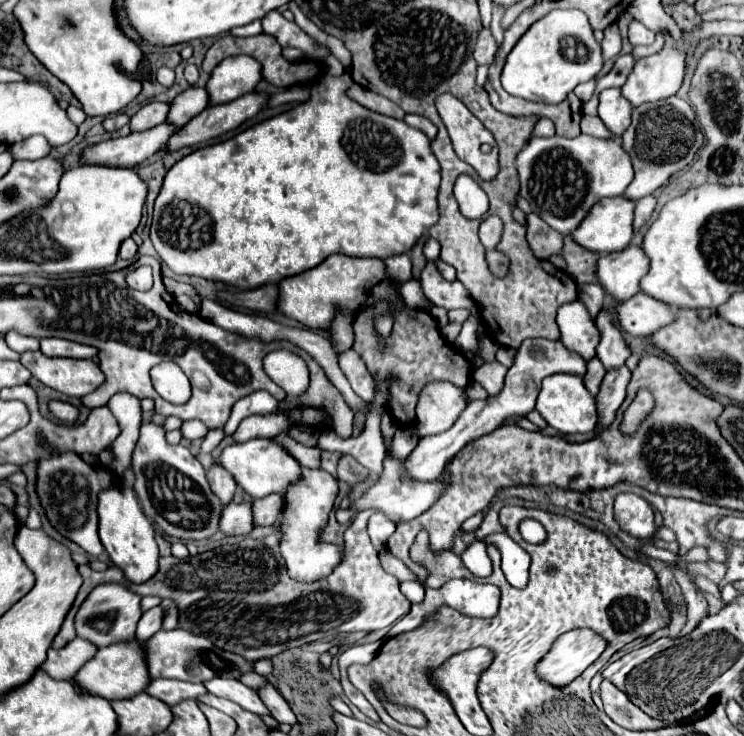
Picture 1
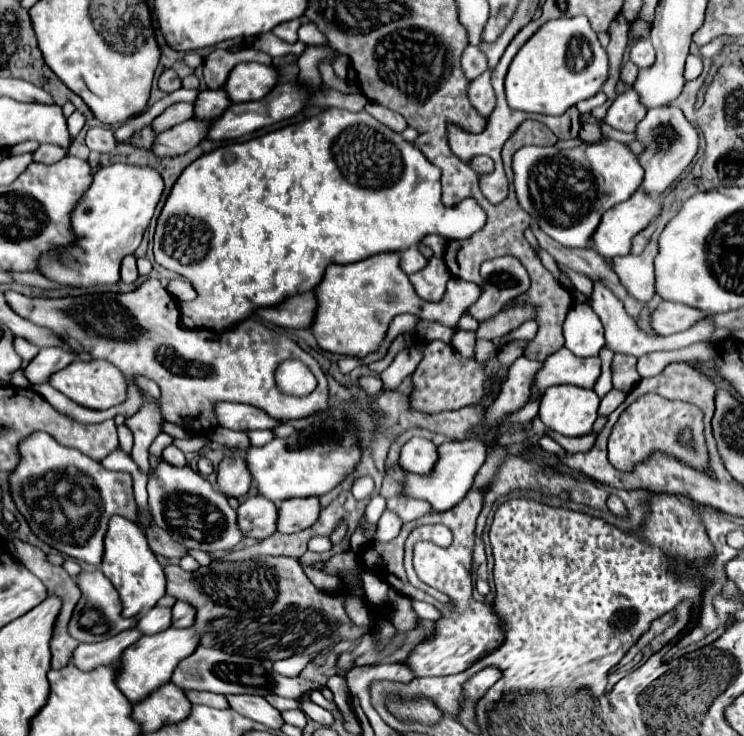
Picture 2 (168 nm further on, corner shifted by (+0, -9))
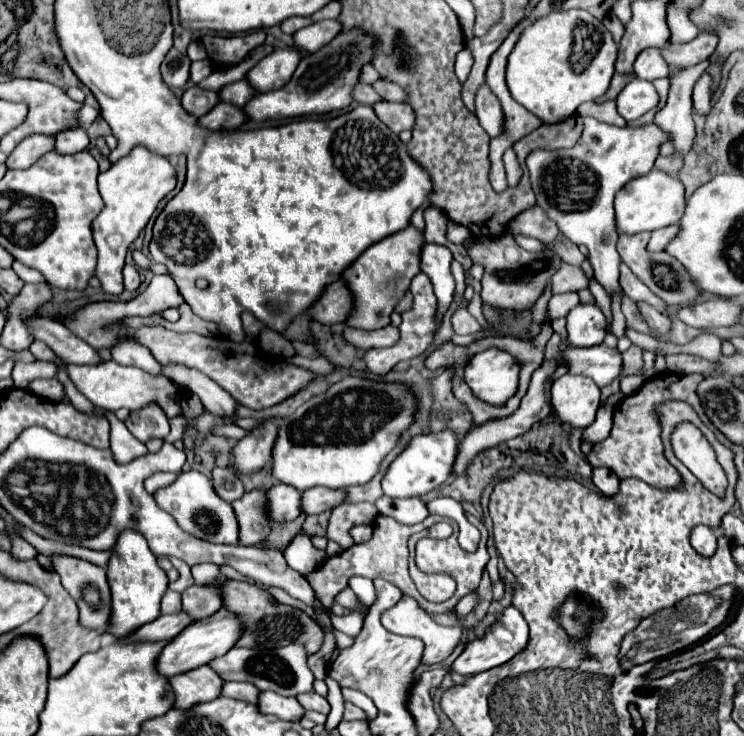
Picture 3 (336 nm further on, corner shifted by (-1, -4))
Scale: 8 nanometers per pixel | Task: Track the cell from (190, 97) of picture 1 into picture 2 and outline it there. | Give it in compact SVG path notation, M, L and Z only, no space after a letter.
M205 89L199 93L199 97L195 101L195 117L213 121L215 117L221 117L229 105L231 105L231 101L223 89L219 89L219 91Z

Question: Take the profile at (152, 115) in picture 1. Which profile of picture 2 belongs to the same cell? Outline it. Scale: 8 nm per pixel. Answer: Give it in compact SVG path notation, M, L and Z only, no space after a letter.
M173 103L171 107L165 109L165 113L161 113L155 121L153 121L153 129L155 131L165 131L171 129L187 119L191 119L195 115L195 105L193 103Z

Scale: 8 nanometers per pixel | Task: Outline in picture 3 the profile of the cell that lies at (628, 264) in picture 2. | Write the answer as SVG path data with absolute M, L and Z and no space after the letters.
M666 226L666 228L660 228L660 230L654 230L652 232L652 238L648 242L648 252L660 252L668 246L668 242L672 240L672 236L676 236L678 232L678 226Z

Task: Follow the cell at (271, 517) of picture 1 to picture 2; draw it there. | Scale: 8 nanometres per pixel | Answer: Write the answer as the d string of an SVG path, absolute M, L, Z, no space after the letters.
M305 497L305 499L287 499L279 505L279 533L297 533L311 527L321 511L319 497Z

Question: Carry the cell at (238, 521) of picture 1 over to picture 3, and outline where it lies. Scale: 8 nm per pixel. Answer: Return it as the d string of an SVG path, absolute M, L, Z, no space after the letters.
M286 484L266 490L266 514L272 522L288 522L300 516L300 492Z

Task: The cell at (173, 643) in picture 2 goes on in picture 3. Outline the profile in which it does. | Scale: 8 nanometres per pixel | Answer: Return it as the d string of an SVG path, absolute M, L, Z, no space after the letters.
M220 608L216 614L184 628L180 636L170 638L168 644L162 648L162 652L156 658L156 672L160 672L160 676L170 678L170 676L188 672L196 666L204 666L208 660L214 660L216 656L226 652L230 646L234 646L238 636L240 636L240 622L228 610Z

